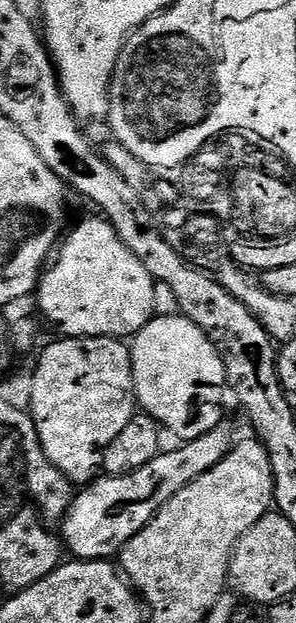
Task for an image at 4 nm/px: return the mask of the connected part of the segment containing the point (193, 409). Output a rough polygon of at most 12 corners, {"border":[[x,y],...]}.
{"border":[[186,316],[131,340],[132,395],[166,433],[218,427],[225,367]]}

